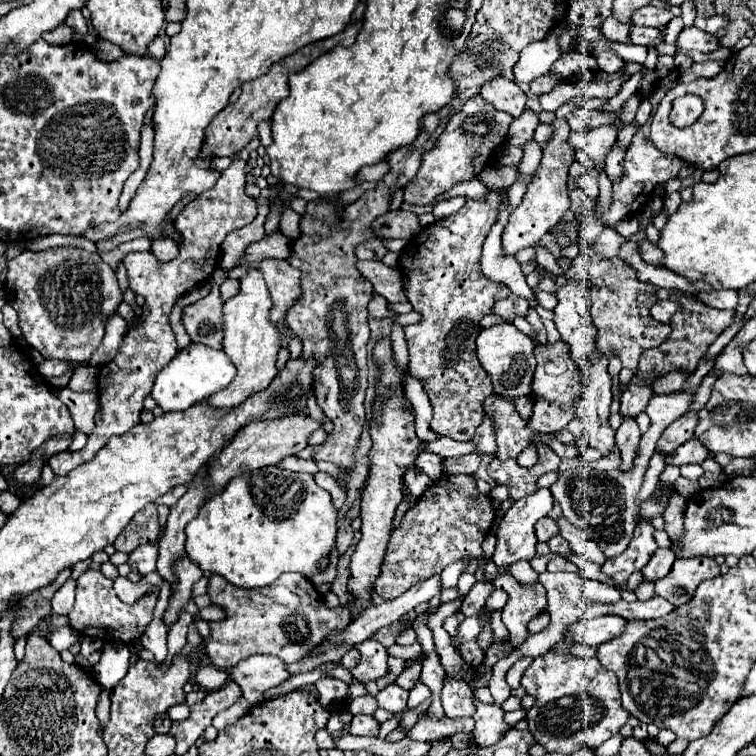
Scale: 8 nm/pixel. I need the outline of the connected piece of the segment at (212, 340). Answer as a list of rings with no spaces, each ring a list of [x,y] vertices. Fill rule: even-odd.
[[[217,269],[211,276],[212,288],[208,297],[184,307],[182,323],[194,343],[204,343],[212,349],[222,349],[222,299],[220,285],[228,278],[228,273]]]

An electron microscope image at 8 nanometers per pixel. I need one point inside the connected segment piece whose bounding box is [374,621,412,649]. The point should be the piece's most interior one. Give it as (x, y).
(387, 635)

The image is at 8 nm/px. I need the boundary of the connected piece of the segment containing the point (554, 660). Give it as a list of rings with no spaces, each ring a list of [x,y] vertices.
[[[546,653],[536,657],[520,679],[528,695],[536,697],[534,707],[528,709],[528,731],[546,751],[574,753],[582,747],[596,749],[606,739],[616,735],[630,719],[622,707],[618,679],[612,671],[604,669],[600,661],[582,659],[578,655]]]

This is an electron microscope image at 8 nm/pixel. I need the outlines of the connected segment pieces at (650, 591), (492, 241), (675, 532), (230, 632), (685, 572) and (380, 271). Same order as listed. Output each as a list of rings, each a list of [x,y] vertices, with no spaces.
[[[642,579],[642,581],[638,583],[638,587],[634,589],[634,593],[636,593],[636,597],[642,599],[642,601],[644,601],[644,599],[650,599],[650,597],[654,595],[654,581],[650,583],[648,579]]]
[[[504,199],[498,207],[498,219],[492,225],[492,229],[484,241],[482,259],[480,259],[482,273],[492,281],[500,281],[500,283],[508,285],[514,295],[524,297],[530,303],[530,307],[536,309],[538,301],[534,297],[534,291],[526,285],[526,277],[520,269],[520,263],[514,257],[504,255],[504,249],[502,249],[502,229],[508,223],[509,217],[510,209],[508,209],[508,203]]]
[[[672,495],[668,511],[664,511],[664,521],[666,521],[666,533],[672,539],[682,537],[684,533],[684,509],[686,509],[686,499],[682,495]]]
[[[300,573],[280,575],[276,583],[256,589],[232,587],[232,583],[220,579],[220,575],[212,575],[208,581],[208,595],[214,605],[220,605],[226,611],[224,621],[210,623],[212,635],[208,639],[208,661],[216,669],[232,669],[256,653],[278,655],[290,665],[310,655],[328,635],[344,629],[352,621],[350,611],[344,609],[344,605],[334,609],[326,607],[312,581]]]
[[[712,557],[696,559],[676,559],[672,571],[656,581],[656,595],[668,599],[674,607],[688,603],[694,589],[704,581],[720,575],[720,567]]]
[[[358,261],[358,271],[372,283],[374,293],[382,295],[390,303],[406,303],[408,297],[402,289],[400,269],[392,269],[382,261]]]

